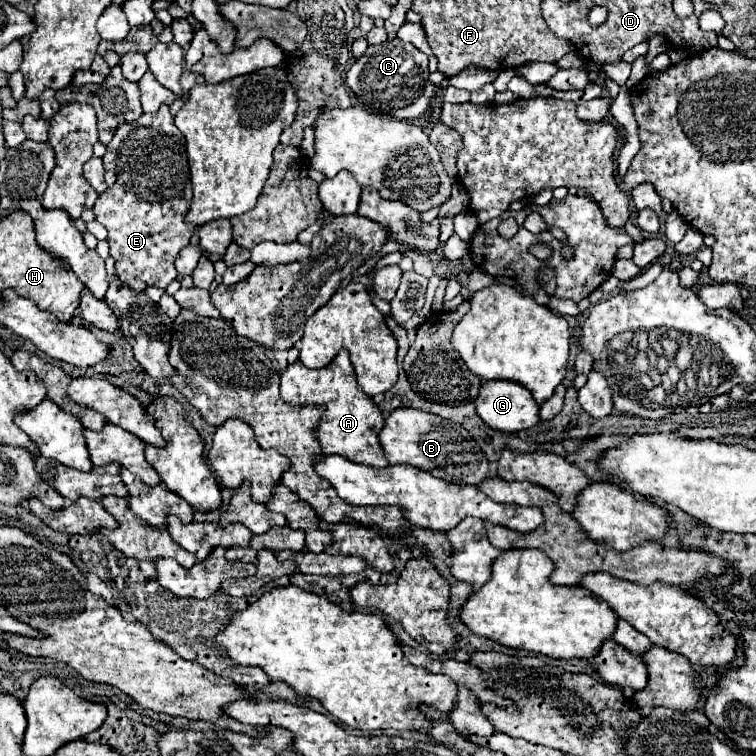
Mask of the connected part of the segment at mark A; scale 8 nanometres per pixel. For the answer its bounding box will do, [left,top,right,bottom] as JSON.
[280,351,388,467]

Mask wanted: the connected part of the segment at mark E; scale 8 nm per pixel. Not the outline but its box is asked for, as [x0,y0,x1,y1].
[94,105,196,291]

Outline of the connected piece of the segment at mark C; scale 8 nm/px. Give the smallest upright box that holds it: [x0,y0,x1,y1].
[346,39,434,119]

